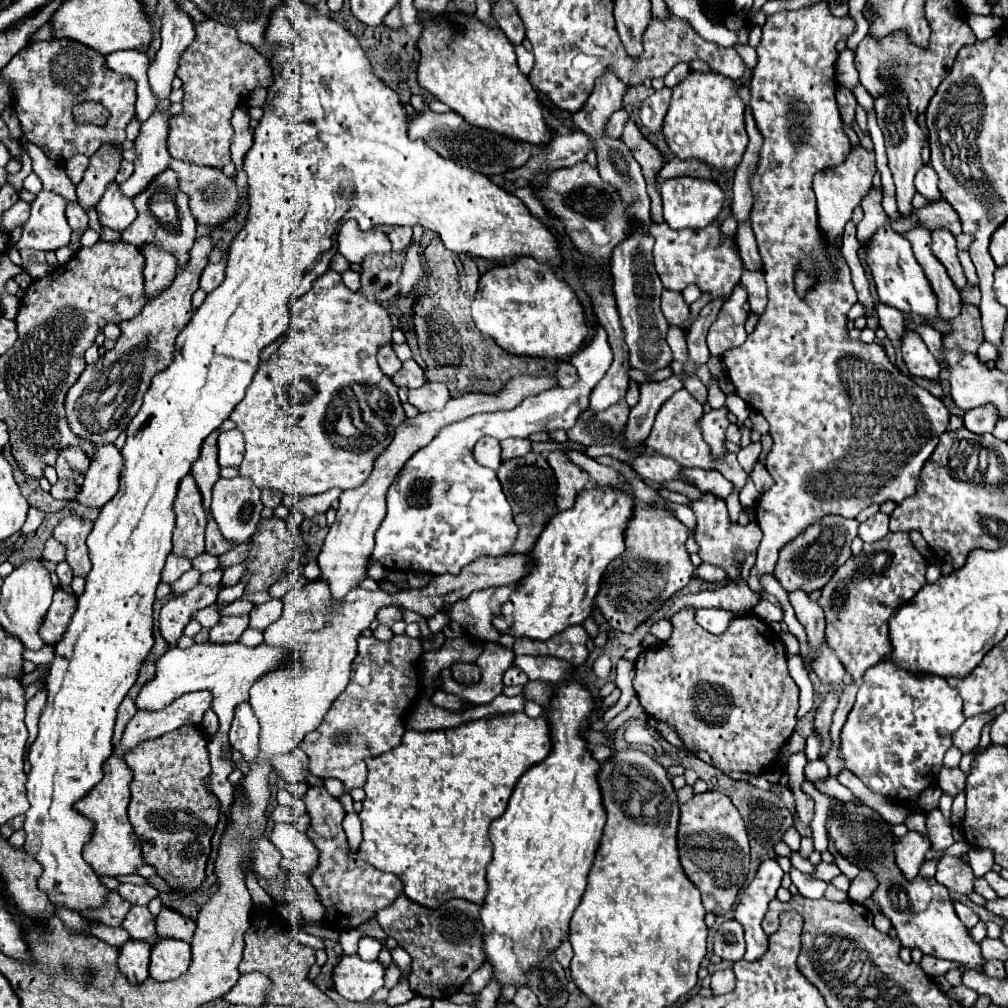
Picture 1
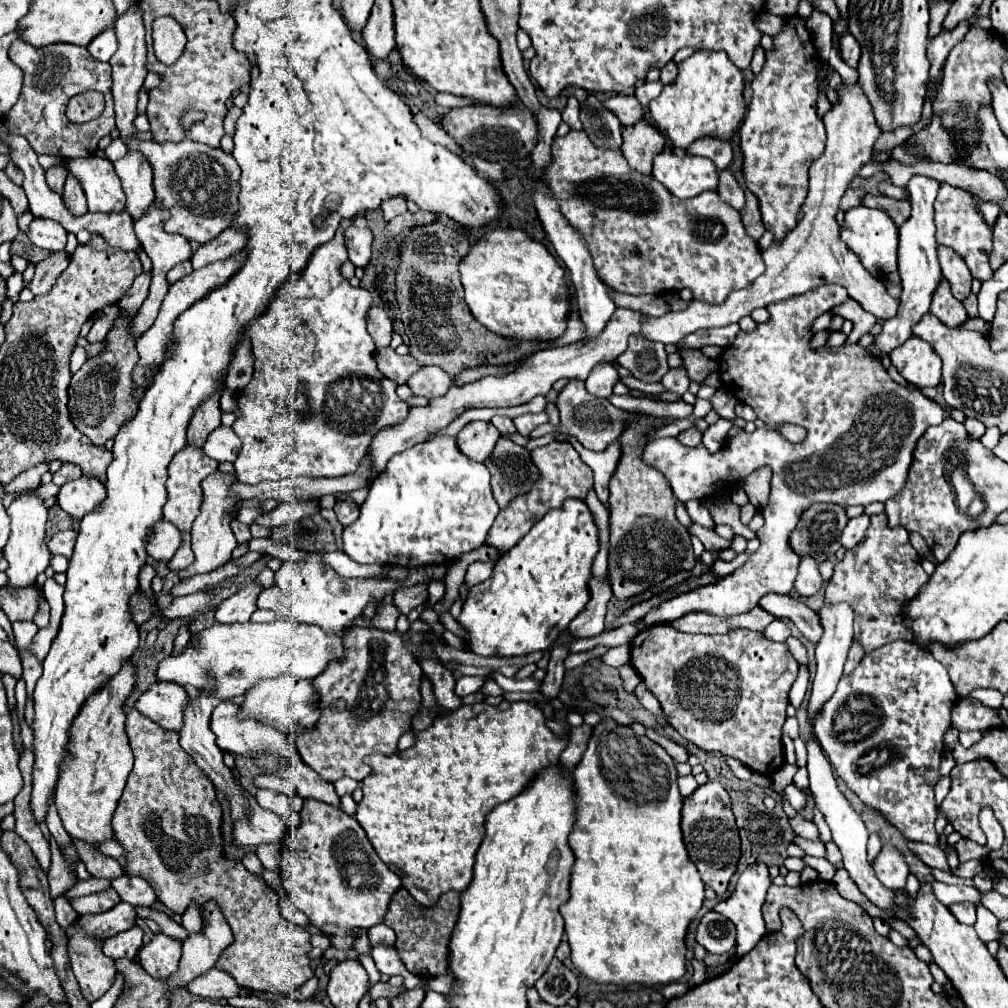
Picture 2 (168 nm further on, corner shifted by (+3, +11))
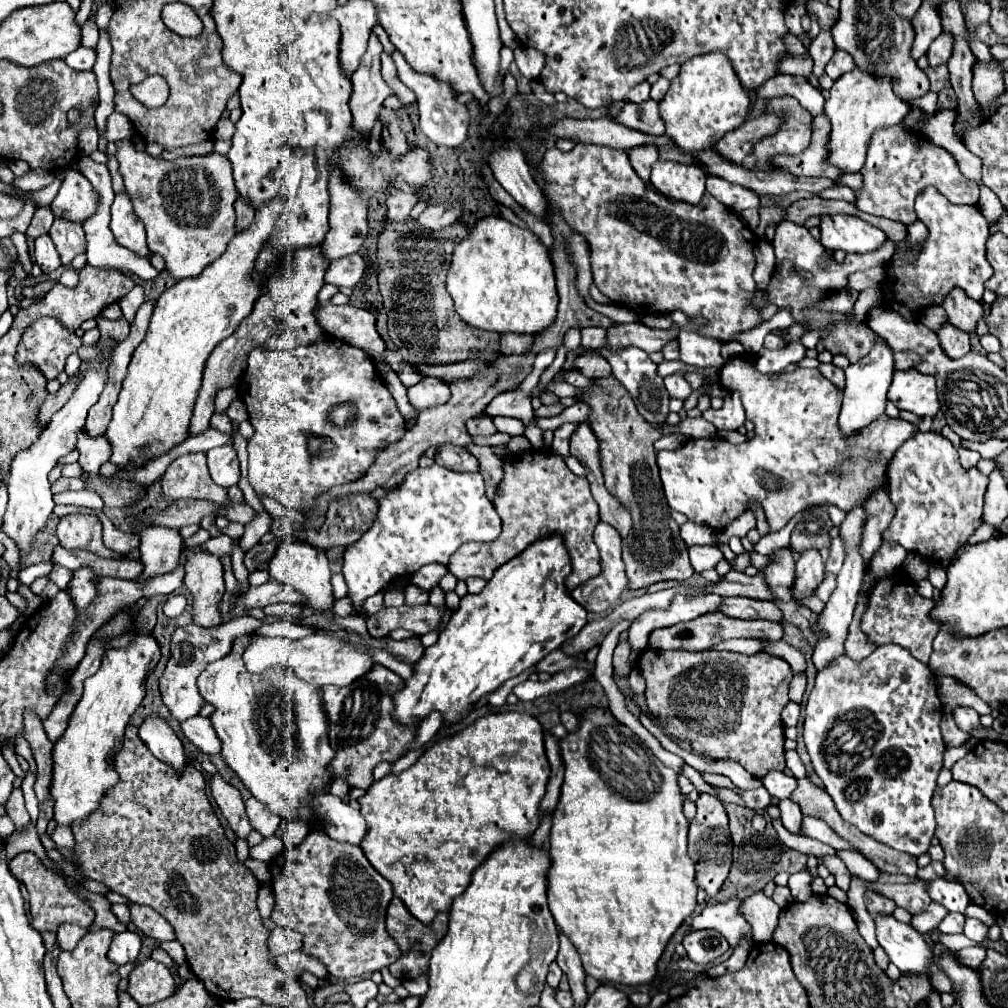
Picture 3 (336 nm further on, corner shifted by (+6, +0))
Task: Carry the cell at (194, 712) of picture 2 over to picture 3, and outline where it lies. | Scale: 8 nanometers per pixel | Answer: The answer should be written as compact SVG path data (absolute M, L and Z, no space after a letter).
M251 616L245 618L235 618L229 622L223 622L219 626L213 628L203 628L203 626L183 626L177 628L171 636L171 660L167 662L167 668L163 672L163 676L159 678L159 686L161 686L161 694L163 694L163 702L169 708L171 716L181 724L193 716L197 716L205 704L205 698L201 696L199 688L197 688L197 678L201 676L201 672L215 660L225 658L231 652L233 640L245 634L255 632L255 628L261 624L261 620L255 620Z

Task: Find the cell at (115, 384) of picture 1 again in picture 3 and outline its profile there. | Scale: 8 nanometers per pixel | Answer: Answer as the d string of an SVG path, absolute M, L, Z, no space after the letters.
M85 428L77 432L77 450L79 450L79 464L85 472L99 472L101 464L109 462L113 454L113 446L105 434L89 436Z

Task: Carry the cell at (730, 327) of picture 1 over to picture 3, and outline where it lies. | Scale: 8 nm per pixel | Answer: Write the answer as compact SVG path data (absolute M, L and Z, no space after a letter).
M719 176L707 178L707 192L711 192L725 206L731 206L735 212L745 210L745 208L761 208L757 194L753 194L751 190L739 184L731 184Z

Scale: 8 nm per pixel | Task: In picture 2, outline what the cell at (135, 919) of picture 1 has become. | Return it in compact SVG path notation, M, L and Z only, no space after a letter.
M120 901L110 911L96 913L96 915L84 915L78 919L76 933L68 939L68 959L70 959L72 973L76 975L76 981L80 983L80 989L82 989L82 995L86 997L86 1001L92 1003L92 1001L100 999L114 983L116 965L114 965L114 961L108 961L108 957L102 953L104 941L110 939L110 935L130 929L132 925L136 925L136 913L134 913L134 907L124 901Z

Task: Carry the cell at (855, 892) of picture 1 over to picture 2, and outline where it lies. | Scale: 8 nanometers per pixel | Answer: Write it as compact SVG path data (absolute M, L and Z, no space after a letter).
M892 845L882 847L880 855L876 857L874 871L876 871L878 881L884 887L888 887L892 891L904 889L906 877L908 877L908 865L904 863L904 857Z

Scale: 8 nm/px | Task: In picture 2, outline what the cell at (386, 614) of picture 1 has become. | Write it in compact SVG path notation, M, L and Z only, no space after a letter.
M400 587L400 591L394 593L394 605L400 609L400 613L410 613L414 607L426 603L428 589L426 587Z

